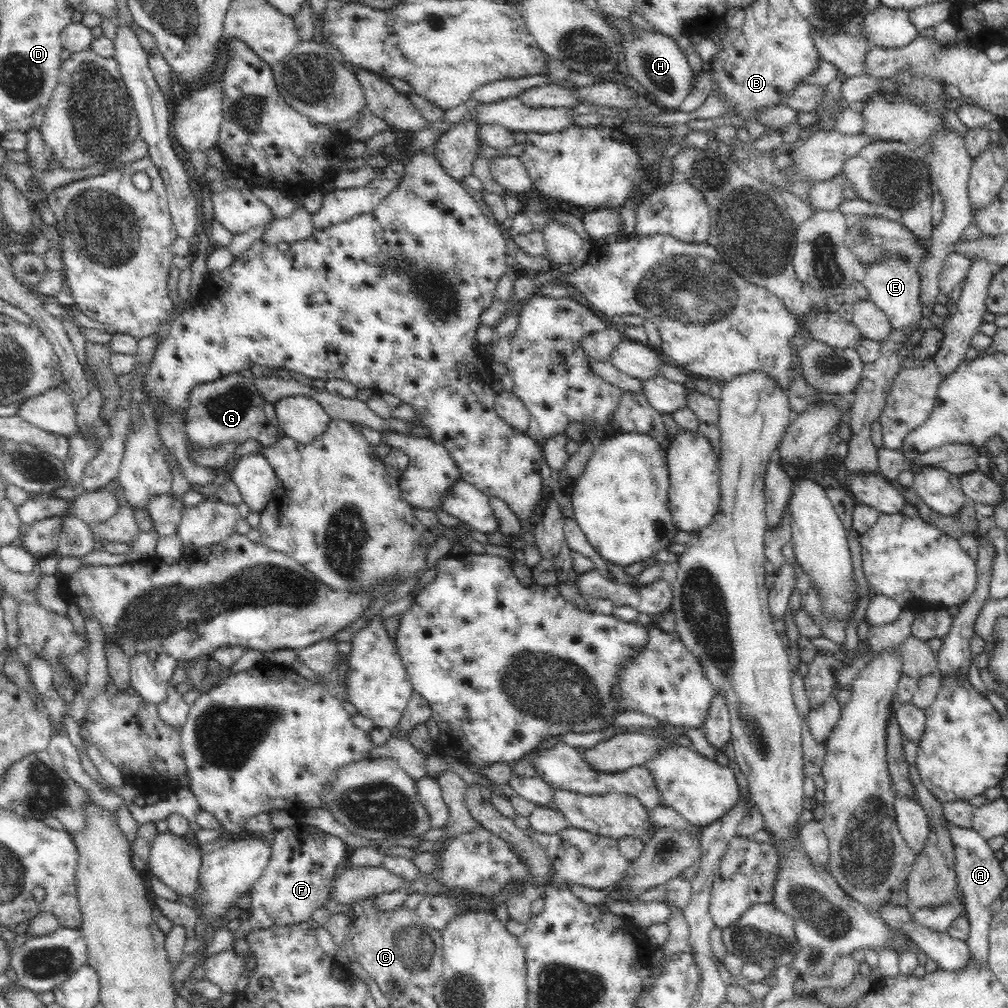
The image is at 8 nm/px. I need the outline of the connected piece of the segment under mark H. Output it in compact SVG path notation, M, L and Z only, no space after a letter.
M637 29L636 38L628 40L622 35L618 35L620 48L623 49L626 64L630 70L633 78L636 78L644 88L652 96L656 96L656 100L662 104L663 109L678 110L680 105L684 102L684 98L688 96L688 90L692 88L692 80L697 78L698 74L694 74L686 57L684 57L684 50L680 50L676 43L676 38L668 37L660 31L655 33L648 33Z

